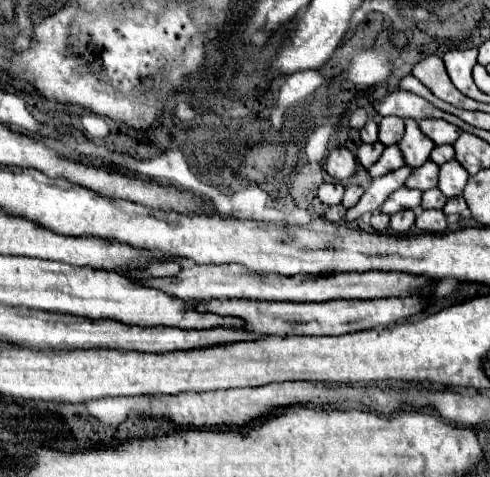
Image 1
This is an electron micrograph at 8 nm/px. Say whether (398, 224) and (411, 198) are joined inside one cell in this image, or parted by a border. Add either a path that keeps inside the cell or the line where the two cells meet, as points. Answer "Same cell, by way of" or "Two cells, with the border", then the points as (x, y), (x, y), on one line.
Two cells, with the border (390, 216), (393, 216), (396, 212), (400, 212), (400, 210), (403, 209), (412, 209), (413, 211), (417, 211)

